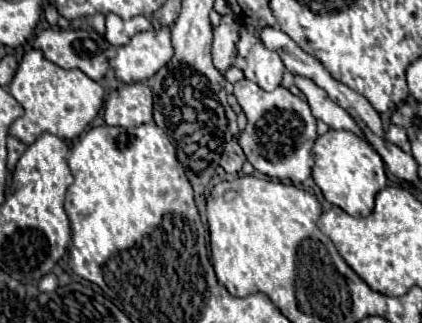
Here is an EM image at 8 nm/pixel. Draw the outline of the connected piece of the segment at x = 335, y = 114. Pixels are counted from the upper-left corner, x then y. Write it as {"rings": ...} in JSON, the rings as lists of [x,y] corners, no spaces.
{"rings":[[[295,75],[295,85],[303,91],[303,95],[307,97],[309,105],[311,105],[311,111],[317,119],[321,119],[323,123],[327,123],[331,129],[347,129],[347,131],[353,131],[355,135],[363,137],[361,129],[357,127],[357,123],[347,115],[347,111],[343,111],[337,103],[333,103],[329,99],[329,95],[319,87],[315,85],[311,79],[307,77],[301,77],[301,75]]]}

